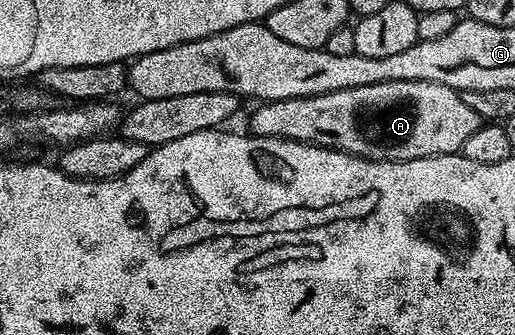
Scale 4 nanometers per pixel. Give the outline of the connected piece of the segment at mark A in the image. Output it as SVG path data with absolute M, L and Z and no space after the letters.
M393 80L385 84L369 84L365 88L325 92L321 96L265 102L256 107L251 114L249 127L254 137L310 142L312 146L356 154L359 158L368 158L370 162L404 162L438 154L458 154L462 151L465 140L469 140L469 136L473 136L473 132L477 132L481 125L477 112L465 105L459 91L445 84L433 84L425 80Z

